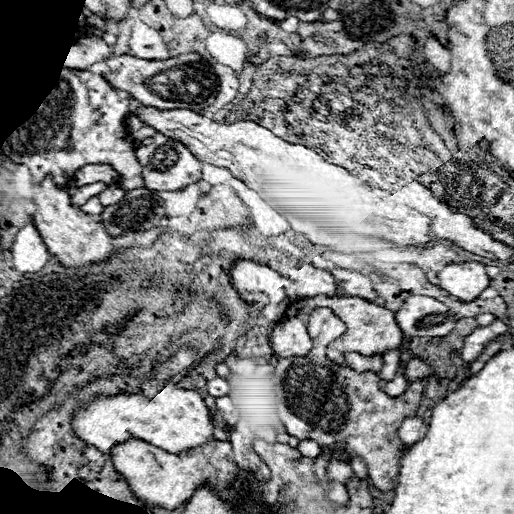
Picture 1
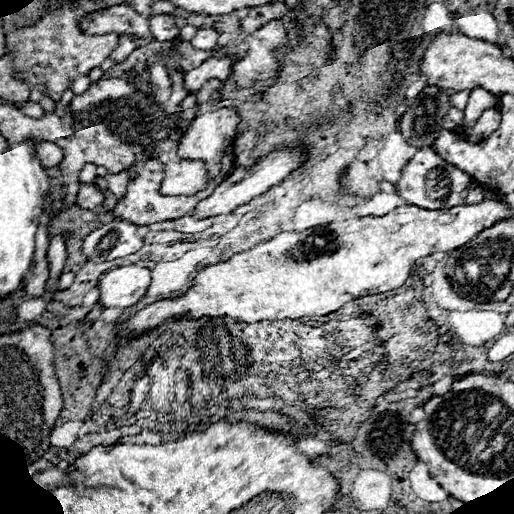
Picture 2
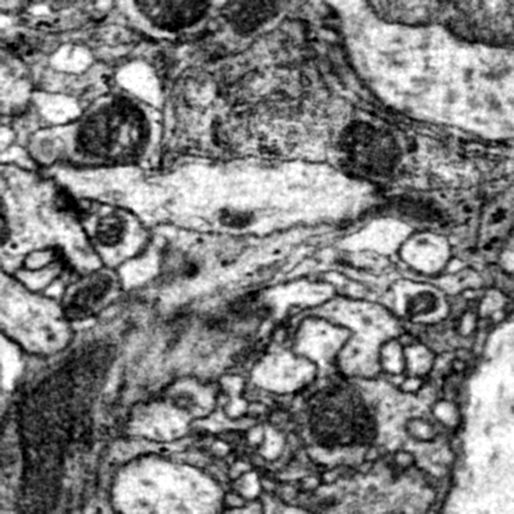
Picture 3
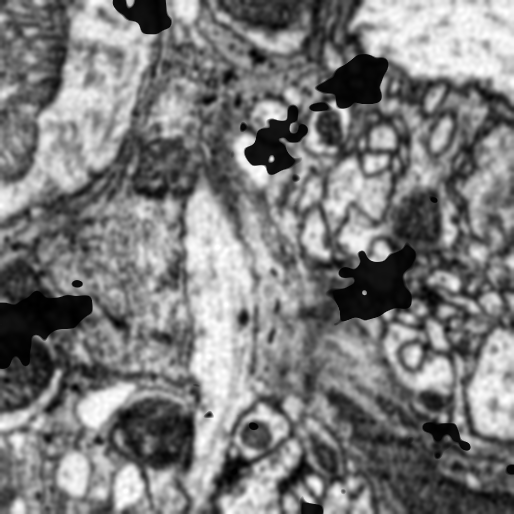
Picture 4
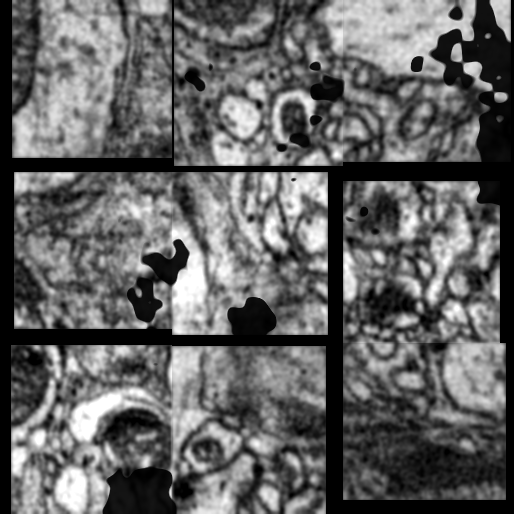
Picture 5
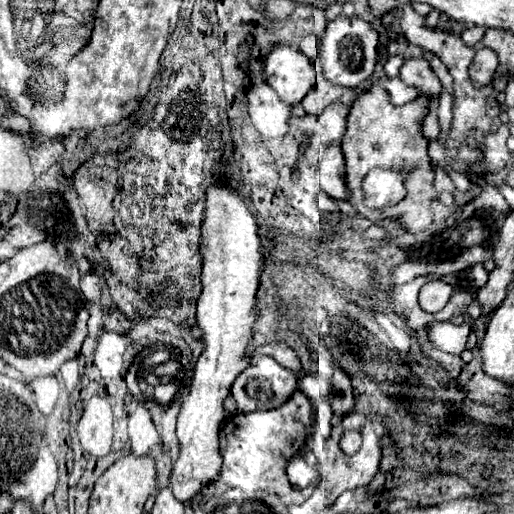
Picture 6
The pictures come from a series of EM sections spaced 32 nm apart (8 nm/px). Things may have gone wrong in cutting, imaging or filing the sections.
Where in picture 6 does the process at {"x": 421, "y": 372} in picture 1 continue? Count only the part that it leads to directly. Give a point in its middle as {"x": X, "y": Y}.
{"x": 416, "y": 73}

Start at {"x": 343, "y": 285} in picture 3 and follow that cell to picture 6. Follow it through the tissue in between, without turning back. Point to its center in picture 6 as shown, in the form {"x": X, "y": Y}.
{"x": 331, "y": 128}

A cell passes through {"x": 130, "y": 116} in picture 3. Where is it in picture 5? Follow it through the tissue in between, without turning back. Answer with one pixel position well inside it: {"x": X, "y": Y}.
{"x": 138, "y": 445}

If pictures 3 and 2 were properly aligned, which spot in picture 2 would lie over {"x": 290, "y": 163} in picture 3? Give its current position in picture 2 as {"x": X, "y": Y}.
{"x": 281, "y": 314}

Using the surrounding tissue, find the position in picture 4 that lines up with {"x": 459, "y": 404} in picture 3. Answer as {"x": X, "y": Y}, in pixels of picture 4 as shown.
{"x": 426, "y": 85}

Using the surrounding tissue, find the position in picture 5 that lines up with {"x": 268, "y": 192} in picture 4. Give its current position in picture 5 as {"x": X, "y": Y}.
{"x": 233, "y": 191}

